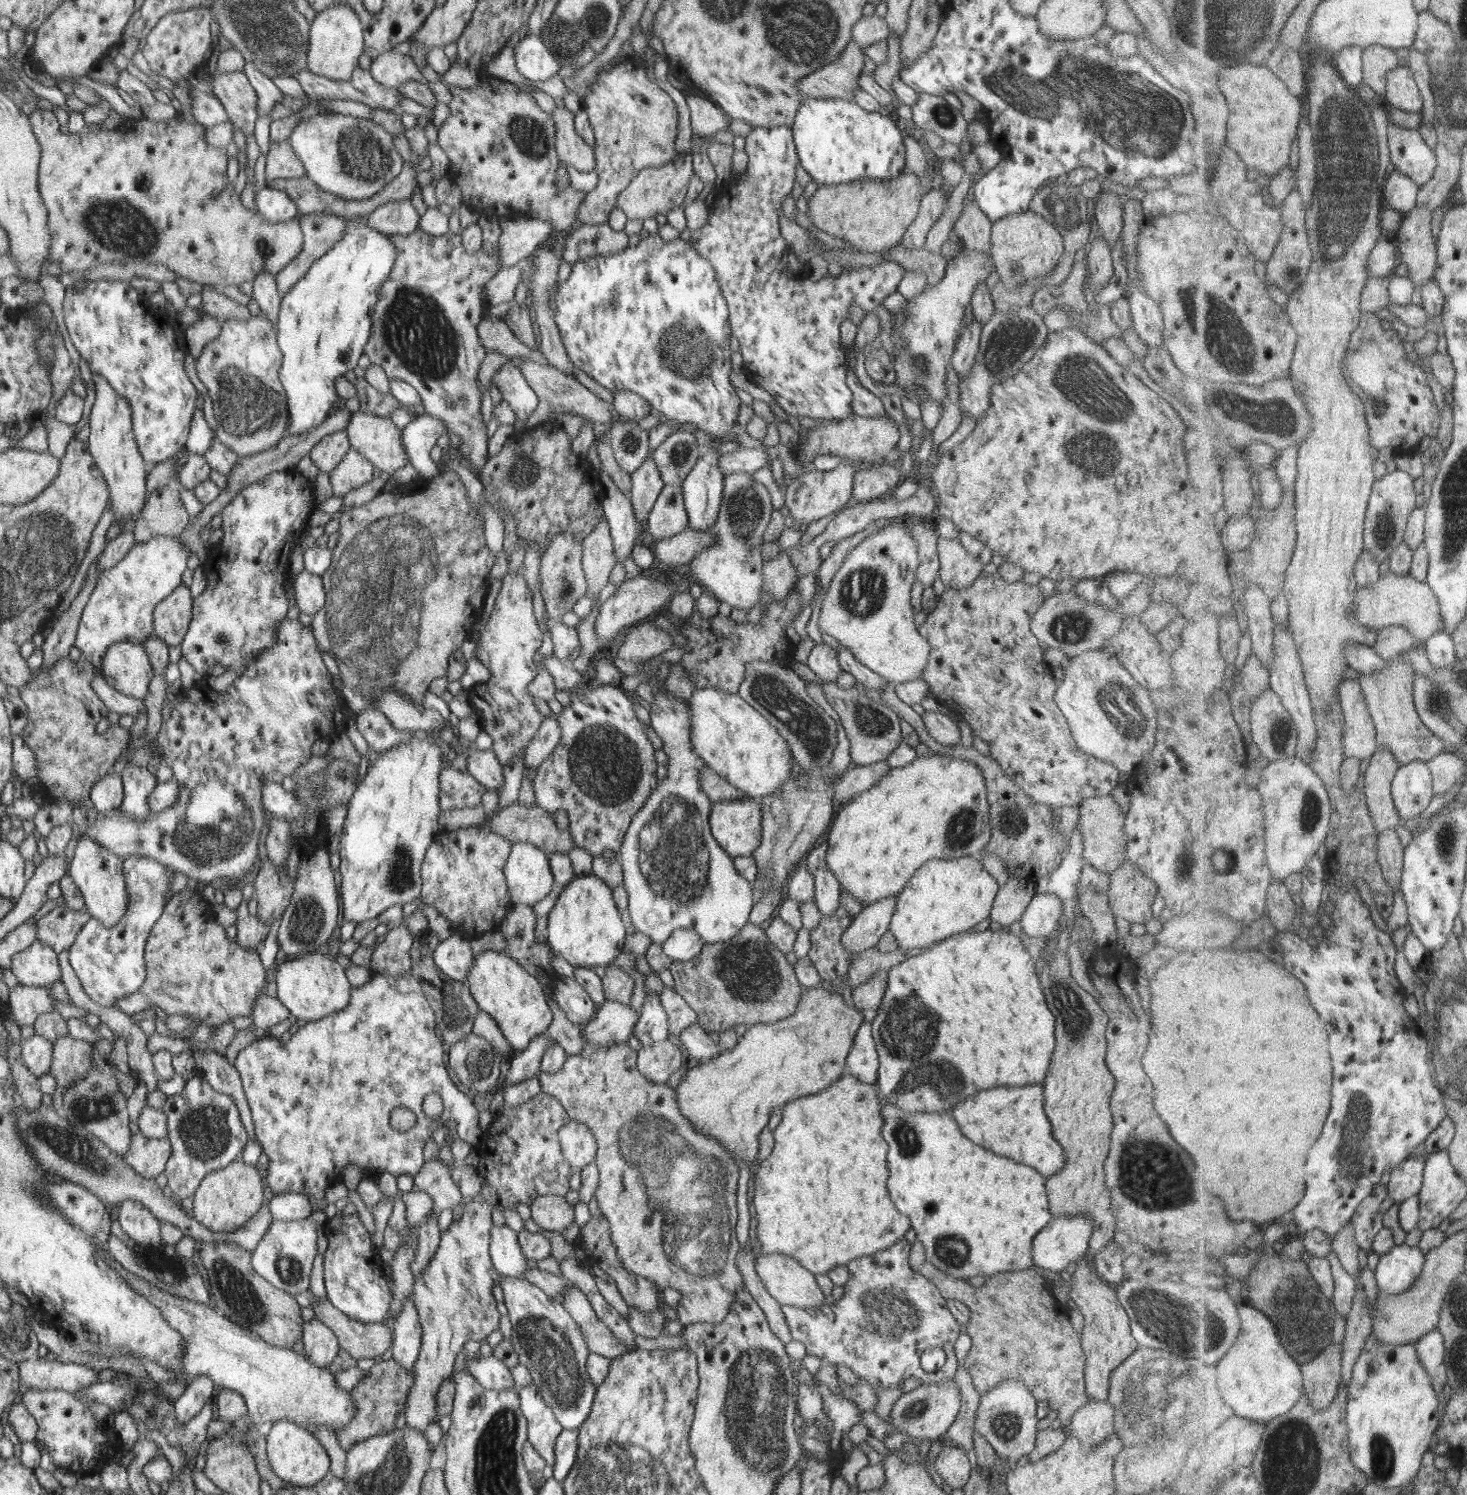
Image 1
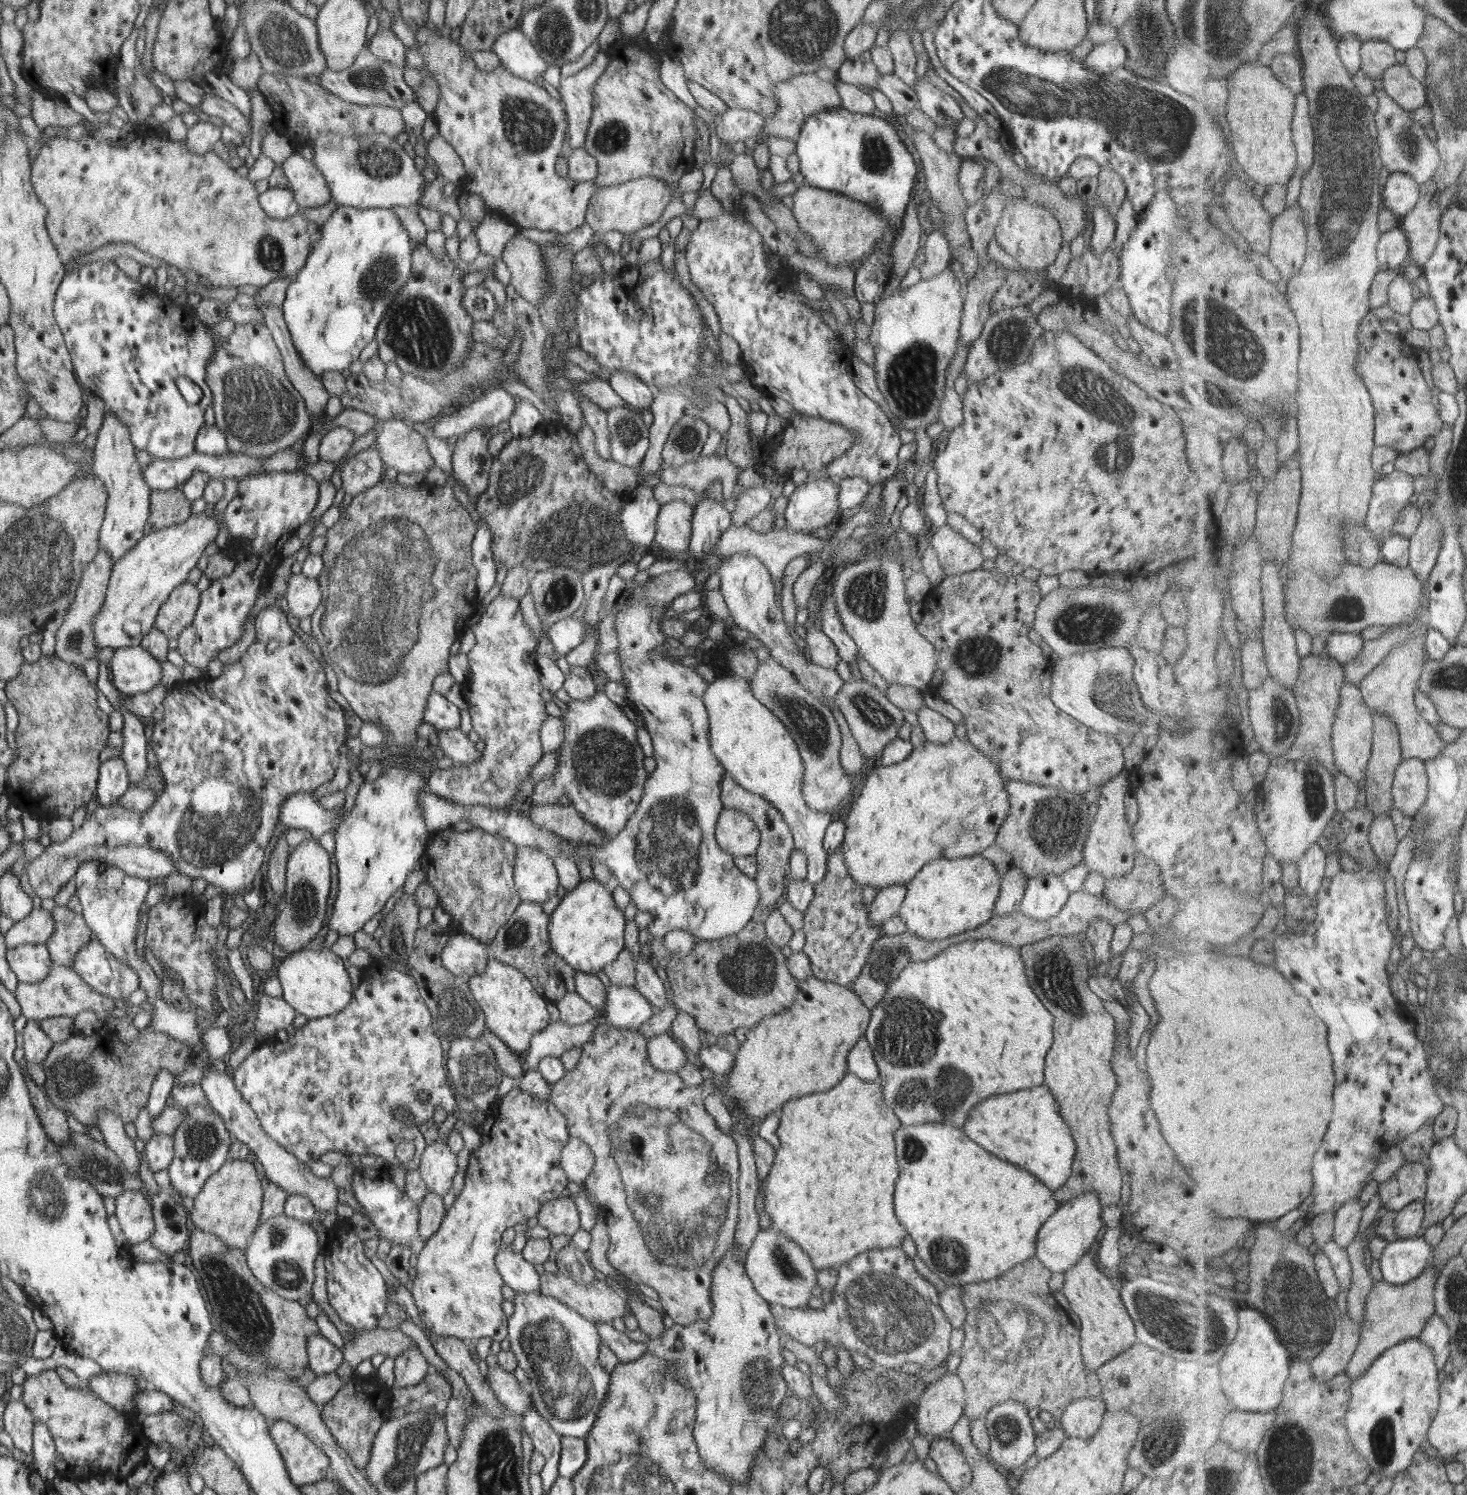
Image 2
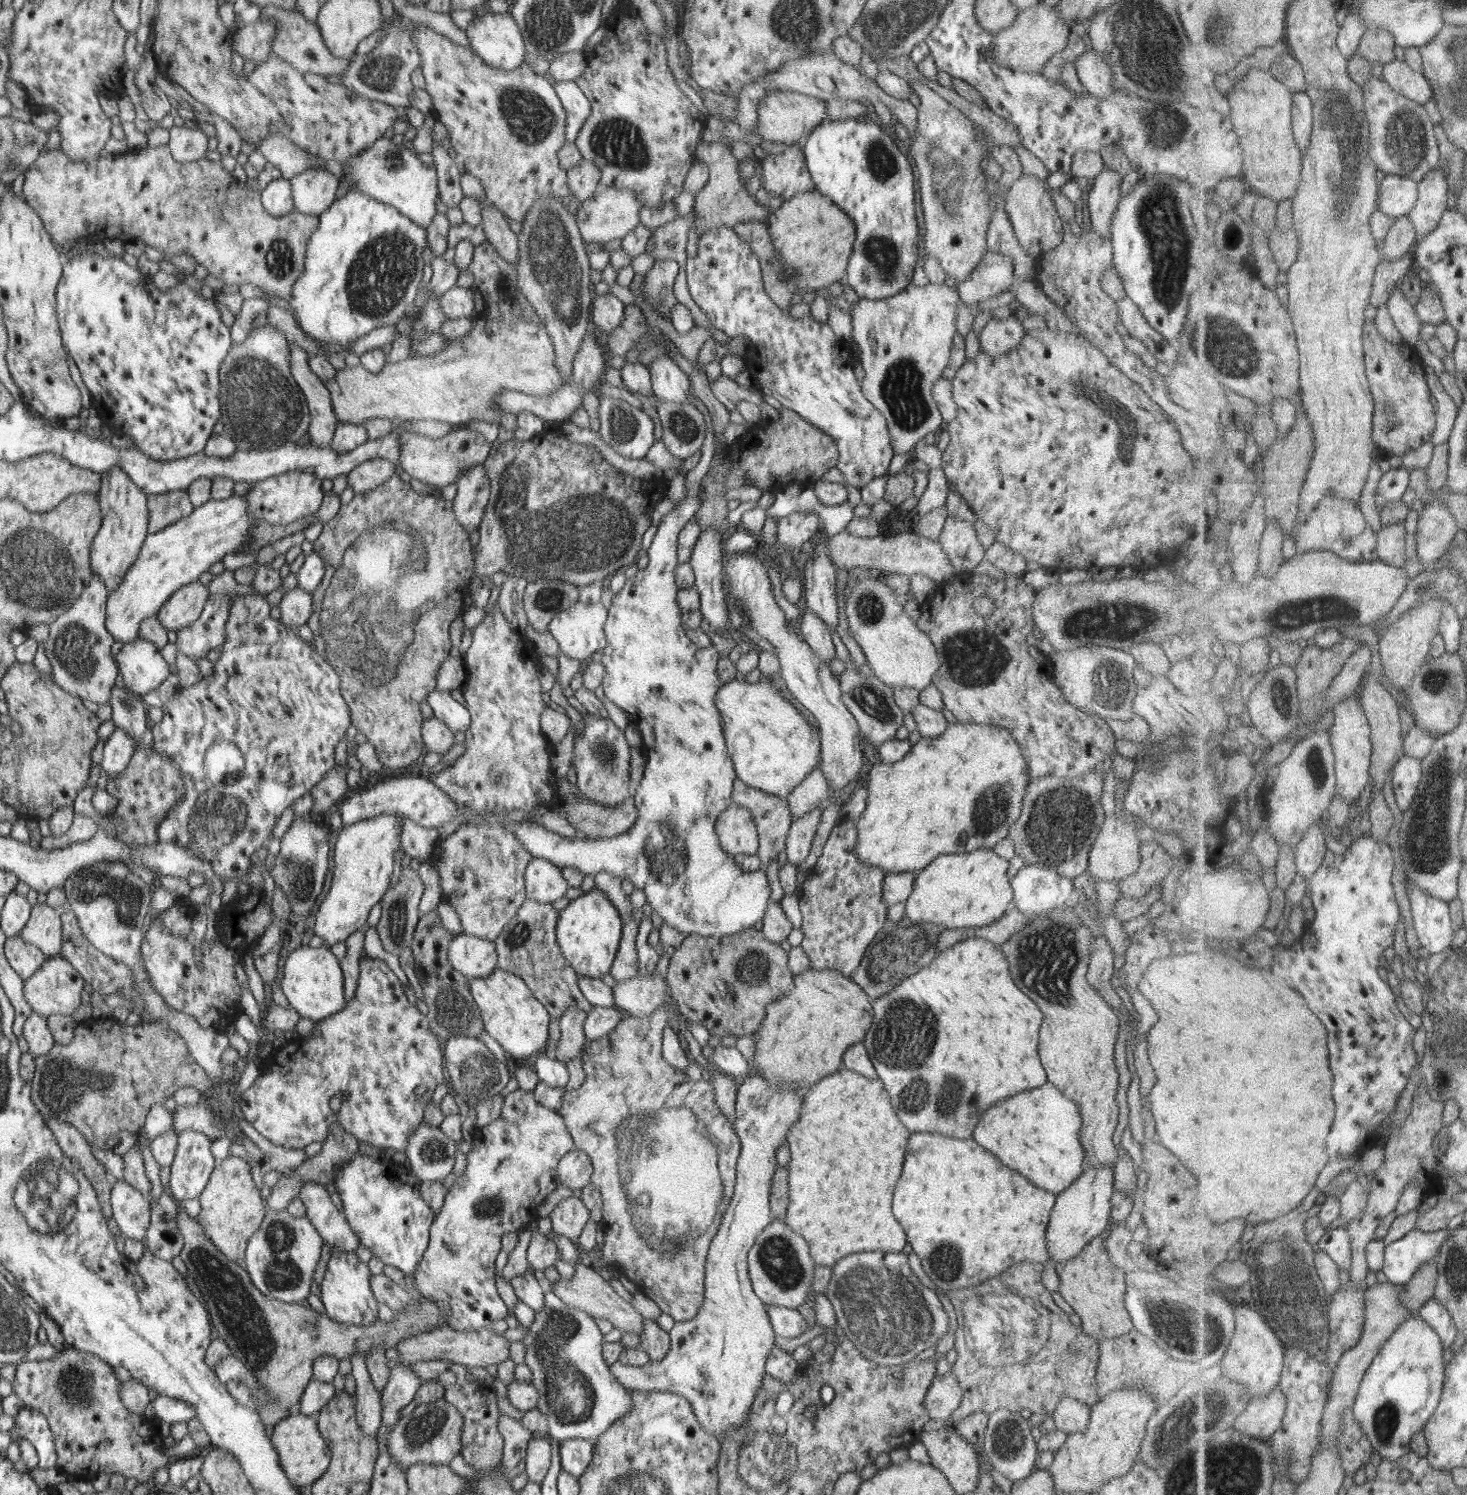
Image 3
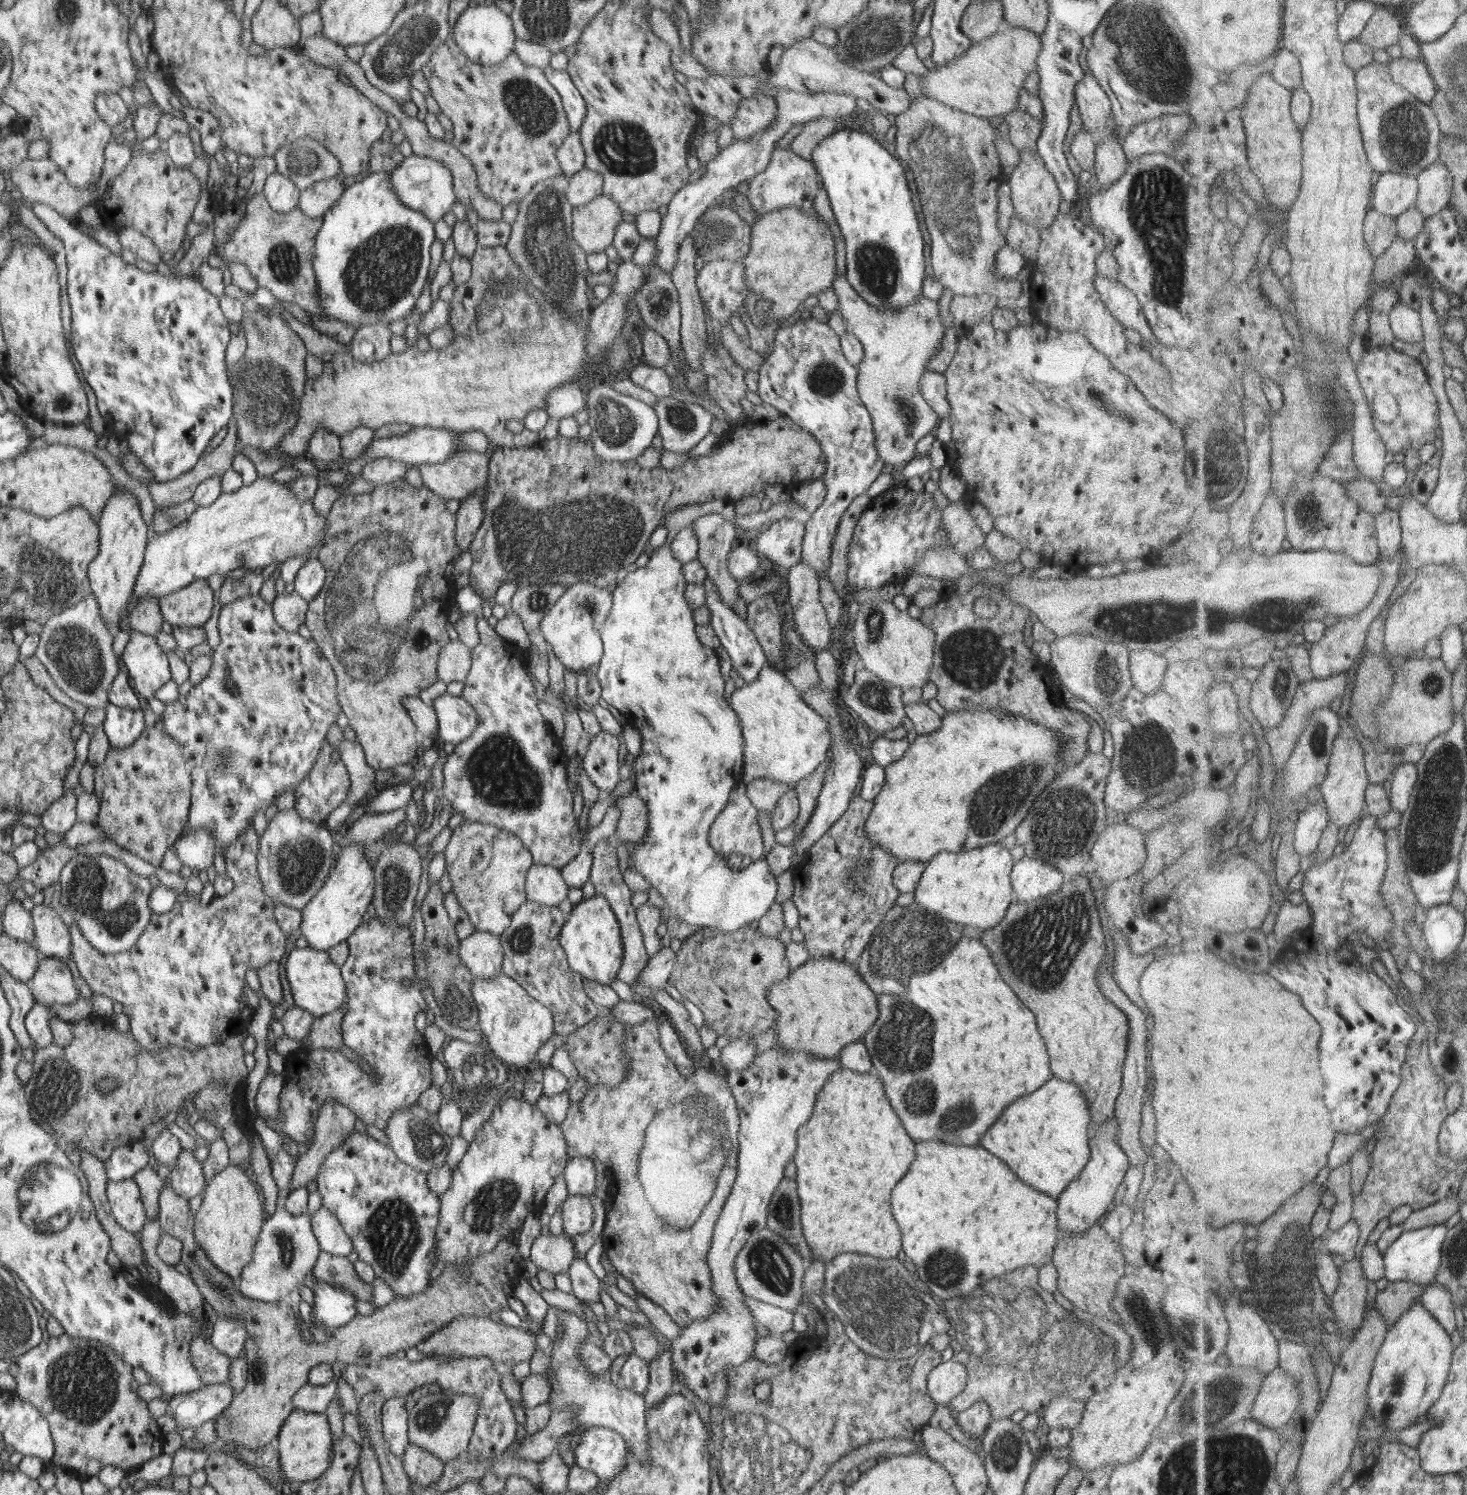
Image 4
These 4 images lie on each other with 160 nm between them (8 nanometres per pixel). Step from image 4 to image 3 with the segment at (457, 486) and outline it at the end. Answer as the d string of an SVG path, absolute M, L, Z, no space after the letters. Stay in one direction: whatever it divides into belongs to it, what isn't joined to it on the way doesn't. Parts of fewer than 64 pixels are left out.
M461 425L437 440L430 440L413 432L401 432L398 436L401 445L398 452L398 471L404 470L410 477L439 489L455 482L461 471L482 464L491 446L483 436L470 430L468 425Z

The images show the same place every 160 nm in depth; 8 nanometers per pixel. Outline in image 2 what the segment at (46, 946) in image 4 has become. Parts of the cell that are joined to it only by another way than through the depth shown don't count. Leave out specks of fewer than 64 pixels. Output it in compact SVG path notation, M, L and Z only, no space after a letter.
M33 908L23 920L5 932L6 950L25 944L45 944L56 930L52 914L40 908Z

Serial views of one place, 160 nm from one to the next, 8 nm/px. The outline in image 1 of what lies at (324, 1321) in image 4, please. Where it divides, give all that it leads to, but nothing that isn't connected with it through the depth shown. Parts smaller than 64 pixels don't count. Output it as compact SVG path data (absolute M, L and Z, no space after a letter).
M339 1212L326 1220L324 1225L327 1246L323 1254L323 1283L326 1300L341 1314L358 1323L382 1323L389 1308L392 1294L384 1277L378 1252L369 1239L369 1233L363 1229L357 1215L341 1215Z

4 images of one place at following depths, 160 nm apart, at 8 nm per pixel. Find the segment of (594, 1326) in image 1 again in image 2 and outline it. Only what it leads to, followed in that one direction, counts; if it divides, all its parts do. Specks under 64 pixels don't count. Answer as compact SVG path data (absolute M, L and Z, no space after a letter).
M596 1322L594 1324L600 1344L607 1346L617 1357L619 1363L634 1361L647 1351L647 1345L631 1340L631 1337L628 1338L622 1332L616 1332L611 1327L611 1323Z

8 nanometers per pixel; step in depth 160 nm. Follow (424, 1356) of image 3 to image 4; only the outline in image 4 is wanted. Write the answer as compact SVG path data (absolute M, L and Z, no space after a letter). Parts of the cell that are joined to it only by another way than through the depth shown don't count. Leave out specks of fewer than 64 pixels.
M479 1312L469 1317L449 1322L447 1326L425 1338L417 1344L421 1354L437 1354L437 1356L477 1357L486 1356L492 1362L514 1365L523 1360L530 1360L536 1348L536 1339L522 1326L511 1327L499 1322L493 1322L489 1317L483 1317Z

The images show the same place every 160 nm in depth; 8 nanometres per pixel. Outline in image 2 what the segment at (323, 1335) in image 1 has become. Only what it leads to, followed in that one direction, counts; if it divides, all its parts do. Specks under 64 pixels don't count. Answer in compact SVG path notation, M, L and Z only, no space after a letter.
M321 1334L308 1339L307 1355L307 1364L315 1375L326 1375L333 1372L343 1362L342 1351Z

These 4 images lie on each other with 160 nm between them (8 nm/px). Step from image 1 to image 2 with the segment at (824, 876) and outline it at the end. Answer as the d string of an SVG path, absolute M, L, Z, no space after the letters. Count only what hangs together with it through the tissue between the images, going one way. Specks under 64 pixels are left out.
M735 675L721 676L707 685L703 691L702 703L708 720L708 743L710 751L723 767L723 771L745 791L767 800L781 815L793 840L793 850L805 853L805 880L817 884L826 873L826 853L822 848L822 839L827 825L831 822L829 813L813 812L805 806L800 786L804 775L804 766L799 756L796 742L793 742L789 731L772 712L757 702L749 688L748 680Z

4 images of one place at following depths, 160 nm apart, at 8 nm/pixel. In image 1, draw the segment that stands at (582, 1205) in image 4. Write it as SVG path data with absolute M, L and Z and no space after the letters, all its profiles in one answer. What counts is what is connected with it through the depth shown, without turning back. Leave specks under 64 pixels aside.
M545 1195L537 1197L530 1206L530 1218L541 1230L559 1232L574 1220L574 1209L562 1196Z

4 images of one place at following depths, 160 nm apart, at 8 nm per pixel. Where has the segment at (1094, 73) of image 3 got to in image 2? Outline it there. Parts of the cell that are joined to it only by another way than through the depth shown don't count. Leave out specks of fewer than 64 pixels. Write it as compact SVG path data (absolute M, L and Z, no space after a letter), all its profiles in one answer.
M1115 38L1109 39L1101 44L1093 45L1083 61L1083 66L1099 75L1107 75L1123 67L1127 56L1128 52L1125 52L1121 41Z

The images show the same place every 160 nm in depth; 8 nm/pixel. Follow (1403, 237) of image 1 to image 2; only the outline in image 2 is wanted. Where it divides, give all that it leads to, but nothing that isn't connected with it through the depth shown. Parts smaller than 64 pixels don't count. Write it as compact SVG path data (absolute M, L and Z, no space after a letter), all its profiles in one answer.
M1435 179L1428 183L1422 183L1422 193L1418 205L1408 214L1404 215L1401 227L1409 237L1411 247L1411 260L1415 264L1424 268L1427 261L1435 254L1441 236L1442 216L1445 212L1439 206L1439 198L1441 198L1441 190Z

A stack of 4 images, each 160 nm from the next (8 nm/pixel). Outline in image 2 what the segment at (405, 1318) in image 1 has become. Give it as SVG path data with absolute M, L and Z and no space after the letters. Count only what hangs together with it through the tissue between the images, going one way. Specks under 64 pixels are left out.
M411 1343L408 1349L393 1358L394 1387L407 1388L415 1386L427 1374L428 1362L420 1353L418 1346Z

